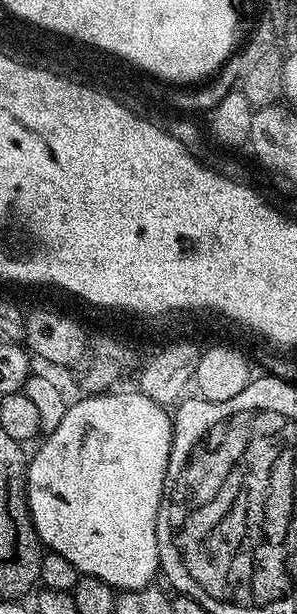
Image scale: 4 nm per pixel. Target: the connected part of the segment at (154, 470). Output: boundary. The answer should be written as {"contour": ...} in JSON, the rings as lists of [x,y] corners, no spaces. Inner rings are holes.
{"contour":[[[108,390],[102,394],[84,395],[84,400],[68,403],[65,418],[57,430],[46,433],[42,437],[43,445],[36,450],[35,456],[30,457],[27,465],[27,509],[31,511],[31,521],[37,530],[39,540],[44,549],[61,554],[61,558],[73,562],[73,566],[85,576],[101,578],[101,582],[108,584],[110,588],[120,593],[141,590],[152,587],[151,580],[160,571],[159,551],[157,550],[157,518],[159,517],[159,503],[163,497],[163,483],[165,482],[165,470],[171,453],[171,429],[173,427],[172,417],[164,405],[153,402],[148,396],[138,390],[132,392],[117,392]]]}

